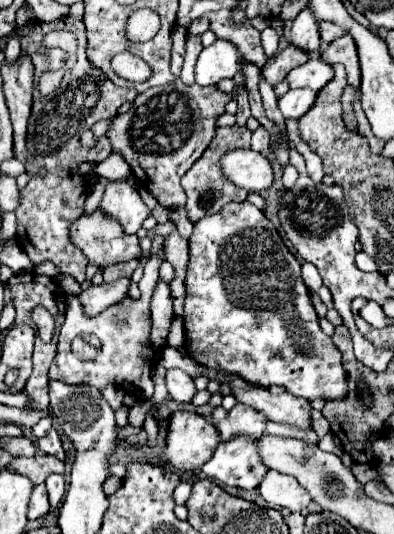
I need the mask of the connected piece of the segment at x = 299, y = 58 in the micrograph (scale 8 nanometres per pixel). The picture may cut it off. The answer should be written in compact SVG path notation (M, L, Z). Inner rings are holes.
M288 46L286 50L282 50L276 56L268 58L268 62L264 64L264 70L262 70L262 78L268 84L276 86L278 82L282 82L286 78L286 74L292 68L296 68L298 64L304 64L308 58L310 58L310 54L306 54L306 52L302 52L294 46Z

